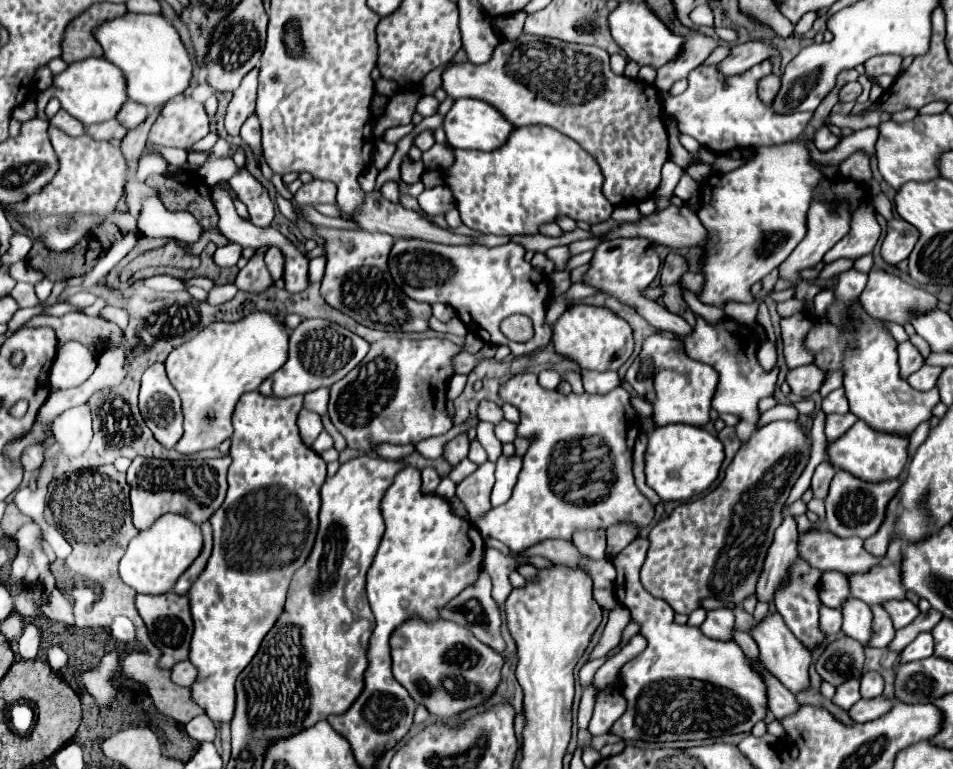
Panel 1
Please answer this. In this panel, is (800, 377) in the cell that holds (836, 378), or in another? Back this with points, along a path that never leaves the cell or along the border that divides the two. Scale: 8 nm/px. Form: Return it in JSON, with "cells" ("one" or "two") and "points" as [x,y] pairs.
{"cells":"two","points":[[819,391],[820,387],[822,387],[824,381],[826,380],[827,374]]}

